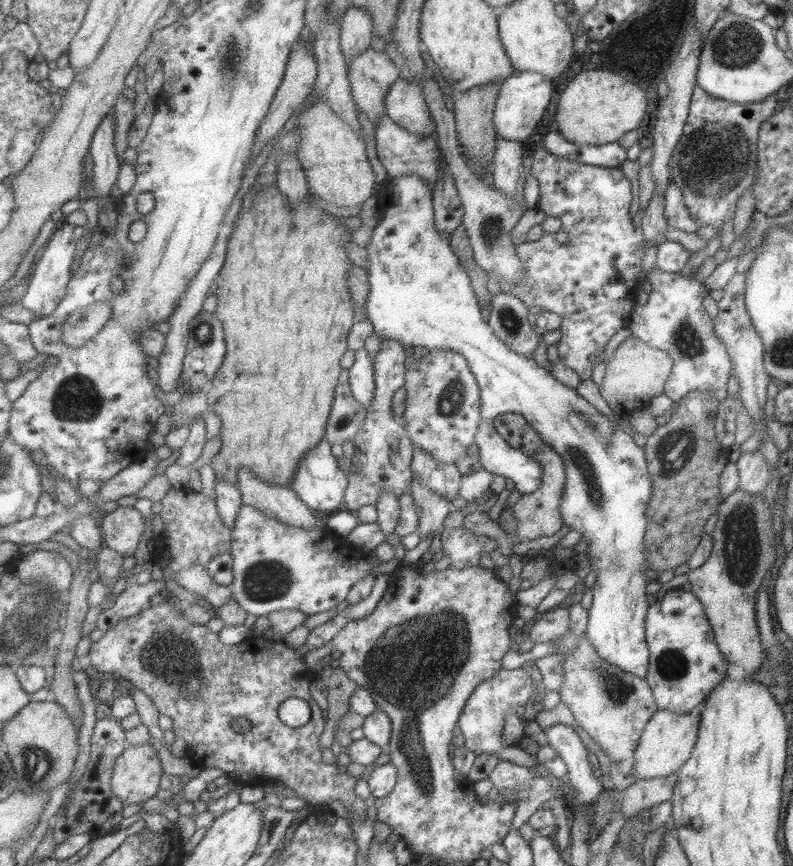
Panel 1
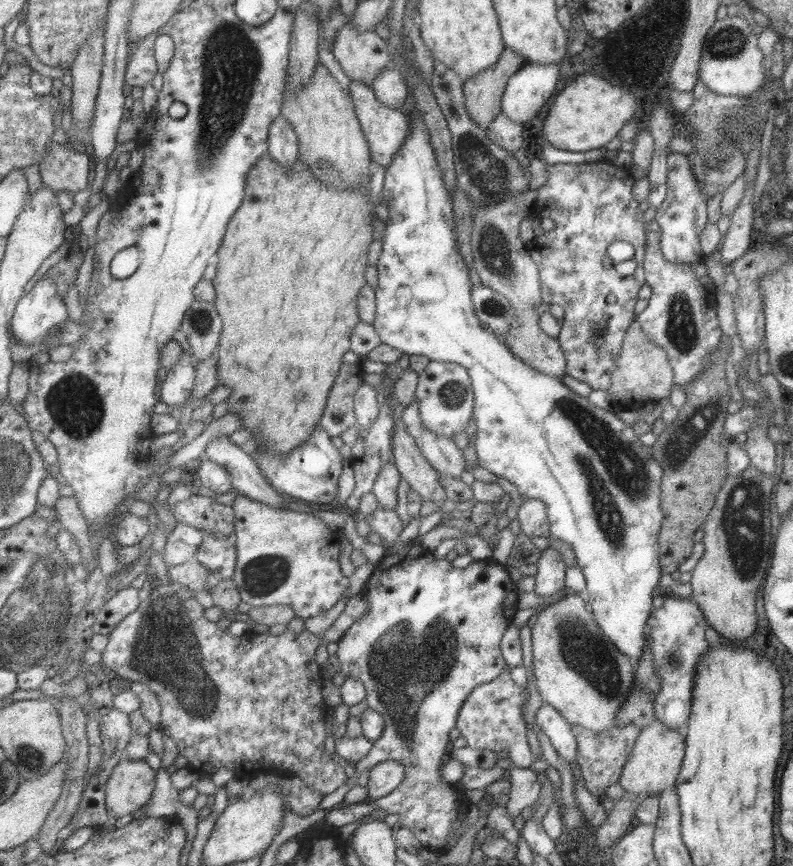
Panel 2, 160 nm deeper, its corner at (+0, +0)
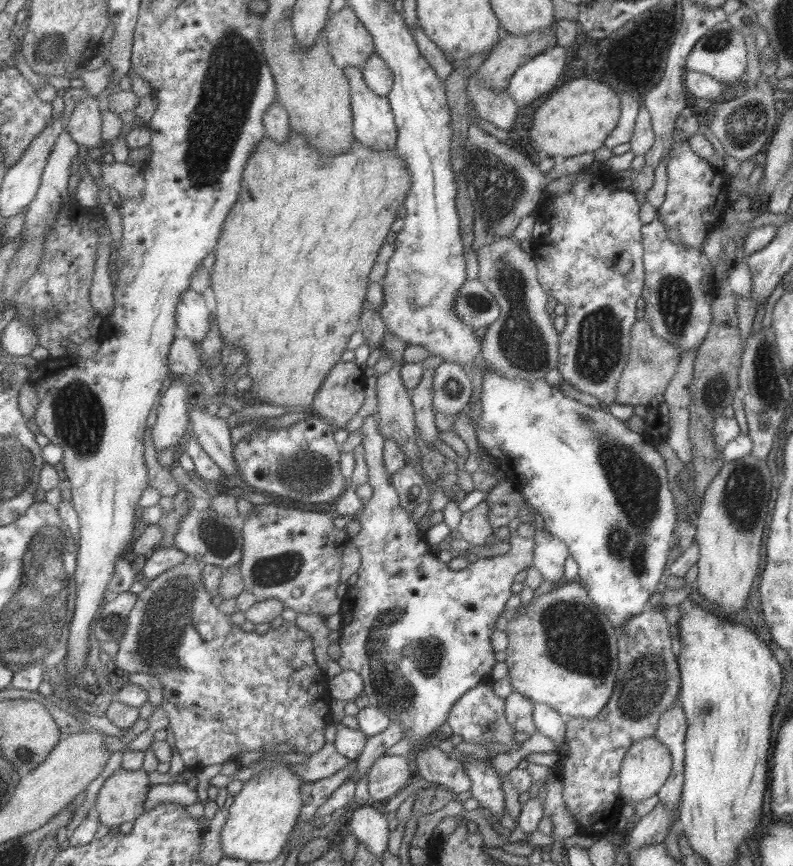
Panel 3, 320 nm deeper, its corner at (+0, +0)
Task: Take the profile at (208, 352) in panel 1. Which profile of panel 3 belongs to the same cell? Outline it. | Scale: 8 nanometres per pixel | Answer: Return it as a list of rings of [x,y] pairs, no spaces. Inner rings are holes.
[[[191,289],[185,290],[175,310],[176,330],[179,335],[198,344],[209,332],[211,315],[201,294]]]

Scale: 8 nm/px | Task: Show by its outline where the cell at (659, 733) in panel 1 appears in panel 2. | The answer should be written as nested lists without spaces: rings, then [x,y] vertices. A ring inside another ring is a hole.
[[[656,720],[637,735],[617,783],[624,792],[637,795],[661,793],[664,789],[675,785],[681,770],[684,750],[684,737],[677,730],[669,730]]]

